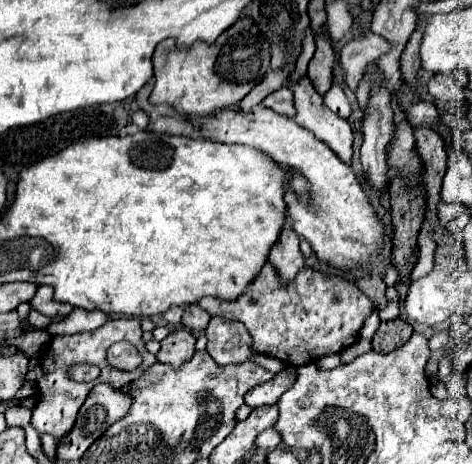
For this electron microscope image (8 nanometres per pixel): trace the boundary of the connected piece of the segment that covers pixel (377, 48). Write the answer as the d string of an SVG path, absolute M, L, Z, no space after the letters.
M362 32L358 38L348 40L338 52L338 64L344 74L344 80L352 92L356 92L358 82L366 68L378 60L386 50L388 42L384 38L376 38L372 32Z

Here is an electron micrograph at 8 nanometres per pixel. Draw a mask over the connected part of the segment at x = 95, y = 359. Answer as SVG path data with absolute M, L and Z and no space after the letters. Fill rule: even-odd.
M120 318L120 320L108 320L106 324L102 324L98 330L94 332L84 332L84 334L72 334L72 336L54 336L42 356L42 370L44 370L44 376L36 382L36 388L38 388L38 402L36 402L36 408L32 412L32 424L36 426L36 430L42 434L42 432L50 432L56 440L62 438L62 434L66 434L66 430L70 430L70 426L74 426L74 420L76 420L76 414L80 410L80 406L84 404L88 392L92 390L94 382L86 382L86 384L80 384L80 382L74 382L68 378L66 370L70 364L80 364L80 362L88 362L88 364L98 364L98 368L102 370L100 376L94 380L94 382L102 382L102 380L112 380L112 386L114 388L124 388L128 386L130 382L134 382L134 378L140 378L142 372L148 370L150 364L156 364L156 356L150 354L142 342L142 328L140 328L140 320L136 318ZM120 340L130 340L134 342L134 346L138 349L138 352L142 354L142 364L132 370L132 372L124 372L124 370L118 370L114 366L110 366L106 362L106 350L120 342Z

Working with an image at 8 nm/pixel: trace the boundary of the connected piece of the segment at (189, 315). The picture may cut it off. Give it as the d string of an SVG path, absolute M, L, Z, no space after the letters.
M190 304L184 306L184 314L182 314L182 324L192 330L192 332L204 332L204 328L210 322L210 314L206 310L202 310L198 304Z

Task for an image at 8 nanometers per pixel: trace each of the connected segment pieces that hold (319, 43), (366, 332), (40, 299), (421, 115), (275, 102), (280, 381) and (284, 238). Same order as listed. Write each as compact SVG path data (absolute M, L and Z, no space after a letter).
M316 38L316 54L308 66L308 78L314 90L324 96L332 86L332 66L336 64L336 54L330 46L330 38Z
M374 310L371 315L365 320L359 335L362 338L371 339L380 325L378 312Z
M38 286L36 296L30 300L30 306L34 310L38 310L40 314L50 316L50 318L54 318L54 316L68 316L72 312L72 306L70 304L62 304L62 302L54 302L52 292L54 290L50 290L50 286Z
M430 102L414 104L406 114L408 114L408 122L414 128L416 126L432 126L434 122L438 122L438 110Z
M288 86L280 88L278 92L272 92L262 104L268 106L268 108L272 108L278 114L284 114L284 116L294 116L296 114L296 108L294 108L294 92Z
M284 366L270 382L262 384L262 386L254 386L244 402L250 406L250 408L258 408L258 406L264 406L264 404L276 404L278 398L296 382L296 372L290 368L290 366Z
M286 220L278 242L270 250L268 260L278 270L282 282L292 282L294 276L298 274L298 270L304 266L304 256L300 252L300 240L294 234L294 228L290 226L290 220Z

